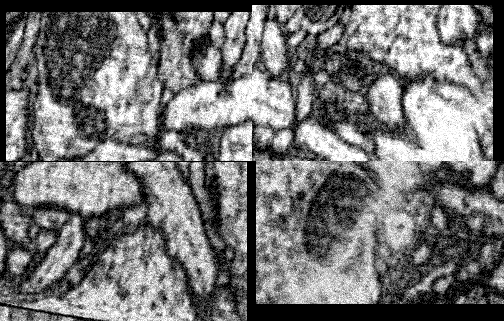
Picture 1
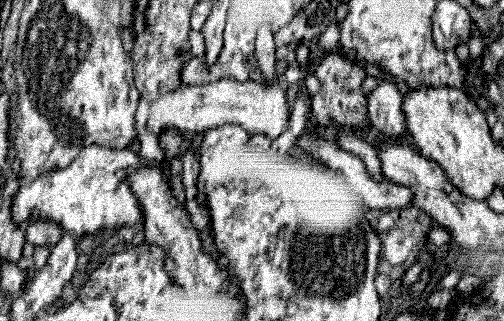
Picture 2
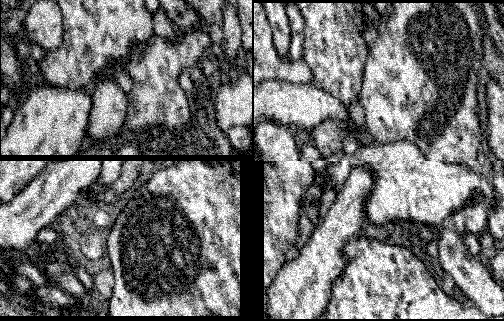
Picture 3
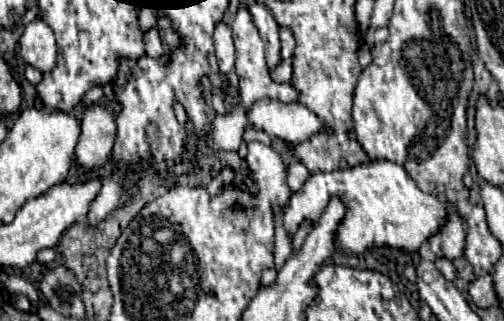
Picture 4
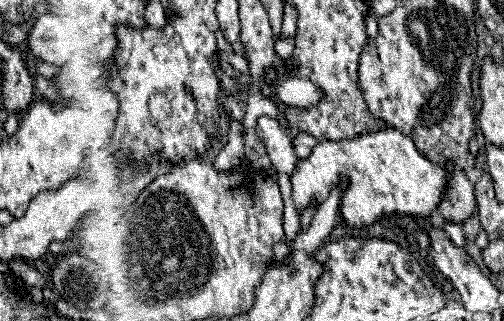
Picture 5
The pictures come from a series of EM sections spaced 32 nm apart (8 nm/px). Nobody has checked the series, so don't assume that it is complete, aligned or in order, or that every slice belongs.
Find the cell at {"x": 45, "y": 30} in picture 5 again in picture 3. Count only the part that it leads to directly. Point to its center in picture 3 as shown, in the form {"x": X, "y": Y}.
{"x": 43, "y": 22}

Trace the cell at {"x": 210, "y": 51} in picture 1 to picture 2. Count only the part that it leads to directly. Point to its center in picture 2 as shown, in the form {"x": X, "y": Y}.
{"x": 239, "y": 34}

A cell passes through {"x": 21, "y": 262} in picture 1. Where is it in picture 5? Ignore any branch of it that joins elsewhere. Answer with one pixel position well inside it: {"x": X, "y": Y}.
{"x": 496, "y": 255}

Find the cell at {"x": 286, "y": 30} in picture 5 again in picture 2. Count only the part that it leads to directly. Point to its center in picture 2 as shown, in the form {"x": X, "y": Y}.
{"x": 200, "y": 11}

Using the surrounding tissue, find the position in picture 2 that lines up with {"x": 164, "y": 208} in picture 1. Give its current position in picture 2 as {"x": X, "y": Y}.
{"x": 158, "y": 224}

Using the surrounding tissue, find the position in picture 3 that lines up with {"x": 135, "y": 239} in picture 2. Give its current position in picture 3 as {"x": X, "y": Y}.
{"x": 377, "y": 232}

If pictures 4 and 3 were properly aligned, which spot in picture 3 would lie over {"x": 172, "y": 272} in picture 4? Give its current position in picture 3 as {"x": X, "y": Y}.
{"x": 172, "y": 249}

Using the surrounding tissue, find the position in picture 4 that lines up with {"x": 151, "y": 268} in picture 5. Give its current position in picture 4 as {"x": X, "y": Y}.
{"x": 141, "y": 293}

